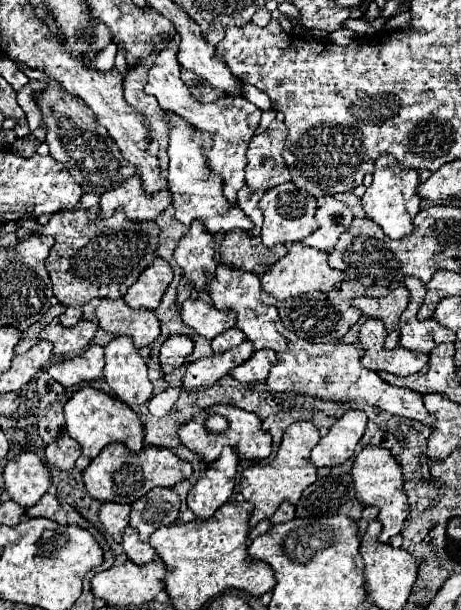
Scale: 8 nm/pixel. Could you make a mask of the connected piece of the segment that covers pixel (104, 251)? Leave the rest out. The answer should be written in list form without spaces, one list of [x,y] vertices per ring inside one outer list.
[[[90,207],[54,213],[50,223],[44,226],[36,219],[20,222],[26,229],[52,235],[56,239],[46,259],[46,269],[52,279],[54,295],[62,305],[66,305],[64,315],[60,315],[60,323],[64,327],[76,325],[82,319],[84,303],[94,297],[124,297],[130,285],[140,277],[142,269],[150,267],[154,257],[158,257],[160,227],[154,221],[130,221],[122,209],[116,209],[110,219],[100,219],[98,213],[100,207]]]

